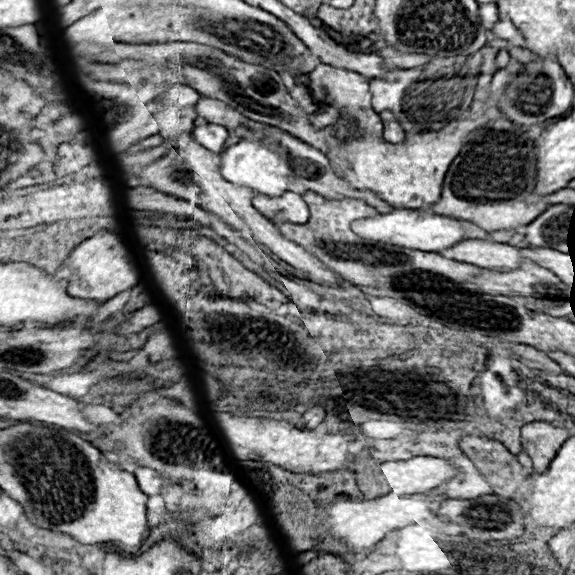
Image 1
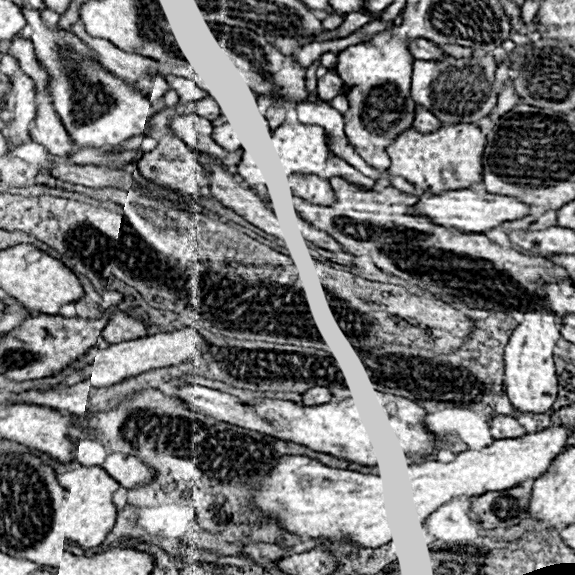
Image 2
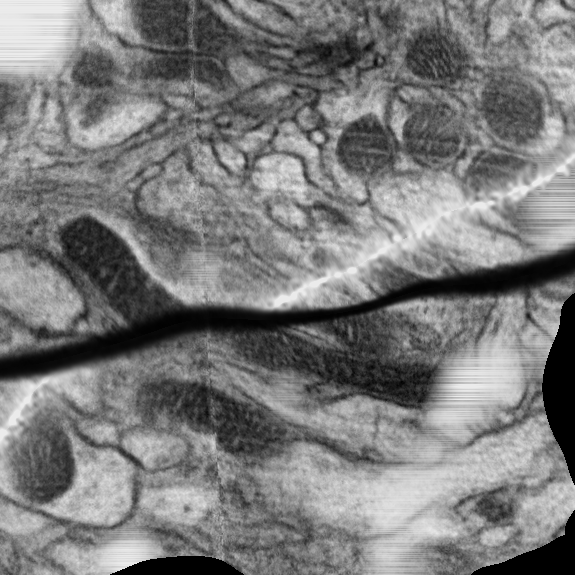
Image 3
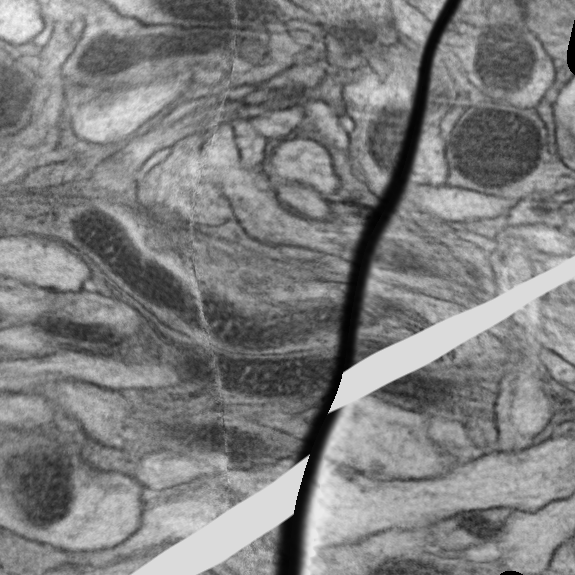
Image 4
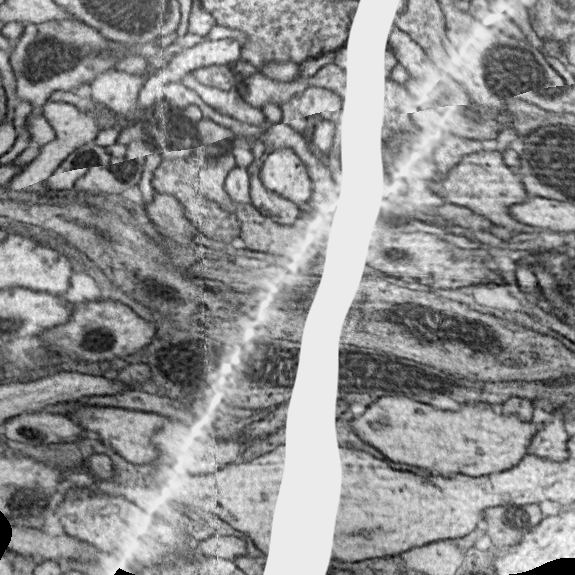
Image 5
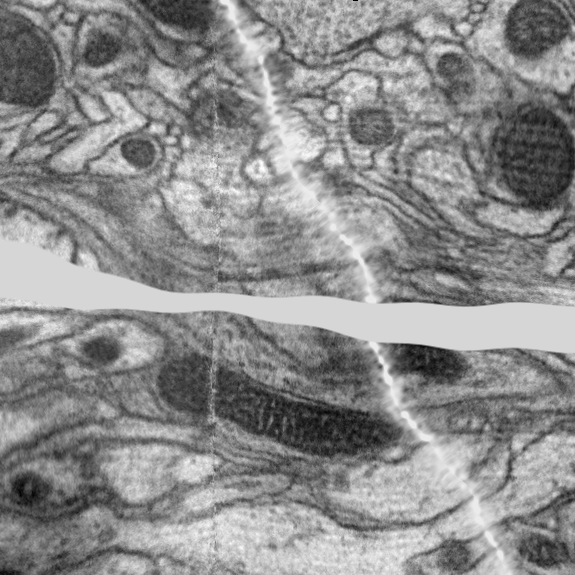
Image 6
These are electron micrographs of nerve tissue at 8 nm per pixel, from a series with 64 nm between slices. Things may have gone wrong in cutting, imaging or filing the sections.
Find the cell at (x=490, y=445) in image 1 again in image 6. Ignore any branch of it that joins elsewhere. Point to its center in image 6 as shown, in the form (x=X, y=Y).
(x=463, y=421)

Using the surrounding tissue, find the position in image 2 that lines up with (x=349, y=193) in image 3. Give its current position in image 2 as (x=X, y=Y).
(x=370, y=161)

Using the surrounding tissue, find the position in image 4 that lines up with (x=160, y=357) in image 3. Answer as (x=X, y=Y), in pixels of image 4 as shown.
(x=172, y=402)

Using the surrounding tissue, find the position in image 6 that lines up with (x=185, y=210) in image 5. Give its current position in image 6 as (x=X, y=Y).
(x=203, y=194)

